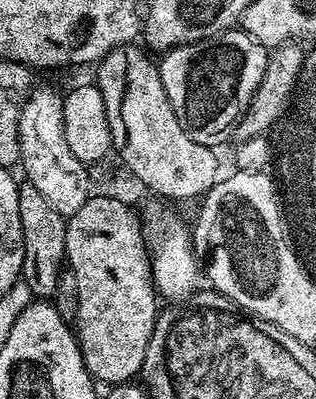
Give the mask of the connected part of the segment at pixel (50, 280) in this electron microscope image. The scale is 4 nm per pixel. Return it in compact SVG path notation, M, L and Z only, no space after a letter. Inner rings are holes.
M27 181L20 183L18 209L22 213L22 237L24 238L23 286L29 287L33 296L48 301L55 296L58 277L66 265L66 219L47 203L46 197Z

